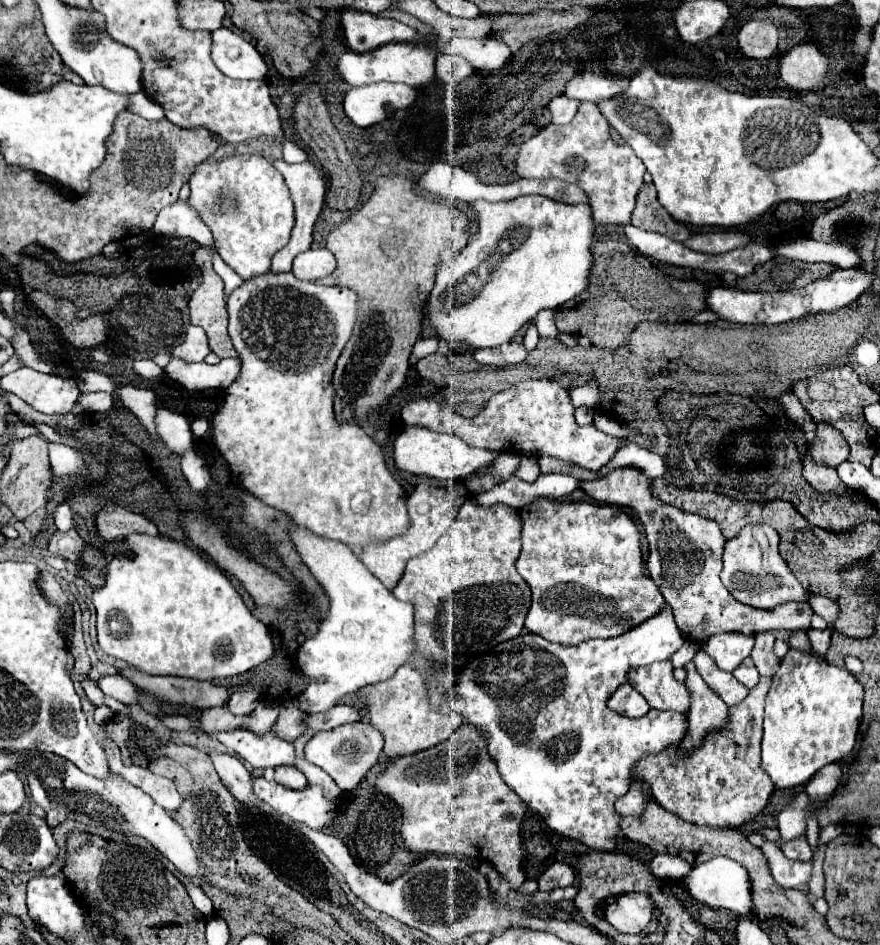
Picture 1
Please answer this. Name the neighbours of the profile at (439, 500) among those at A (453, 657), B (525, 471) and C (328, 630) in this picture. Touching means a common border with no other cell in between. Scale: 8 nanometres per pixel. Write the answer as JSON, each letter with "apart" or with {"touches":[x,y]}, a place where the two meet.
{"A":{"touches":[431,546]},"B":"apart","C":{"touches":[373,574]}}

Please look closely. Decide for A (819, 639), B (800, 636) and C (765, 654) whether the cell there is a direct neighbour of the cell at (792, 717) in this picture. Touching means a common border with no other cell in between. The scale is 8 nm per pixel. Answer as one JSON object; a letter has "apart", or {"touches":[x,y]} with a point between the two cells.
{"A":{"touches":[816,654]},"B":{"touches":[800,649]},"C":{"touches":[777,670]}}

